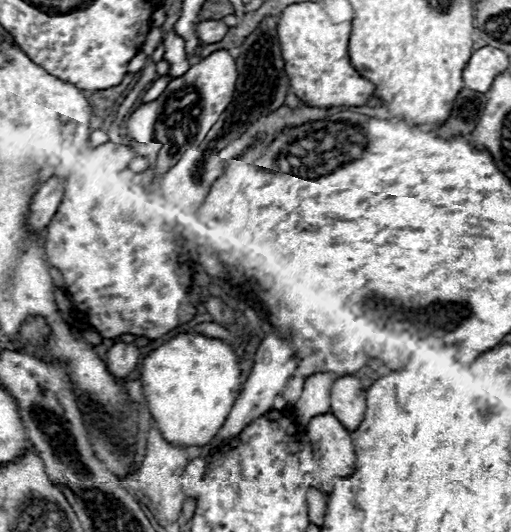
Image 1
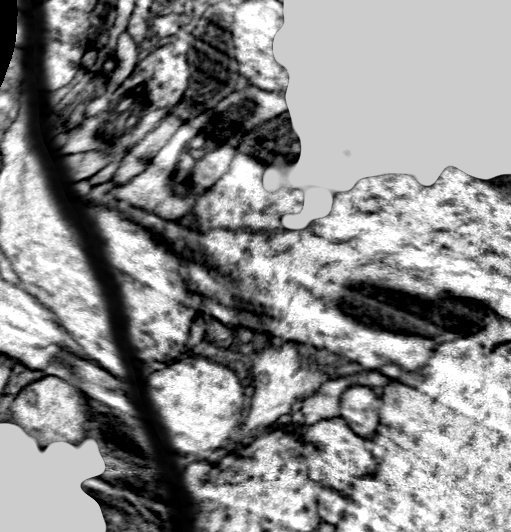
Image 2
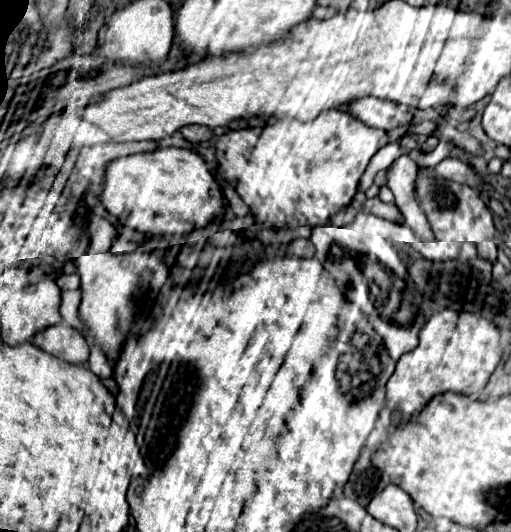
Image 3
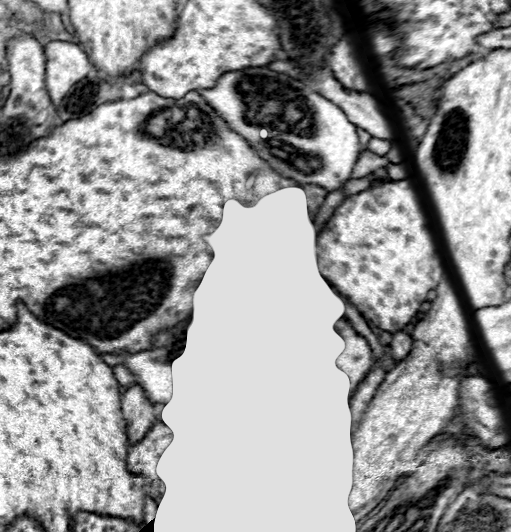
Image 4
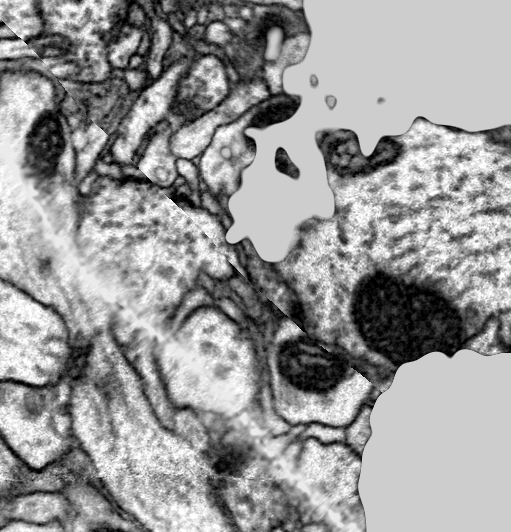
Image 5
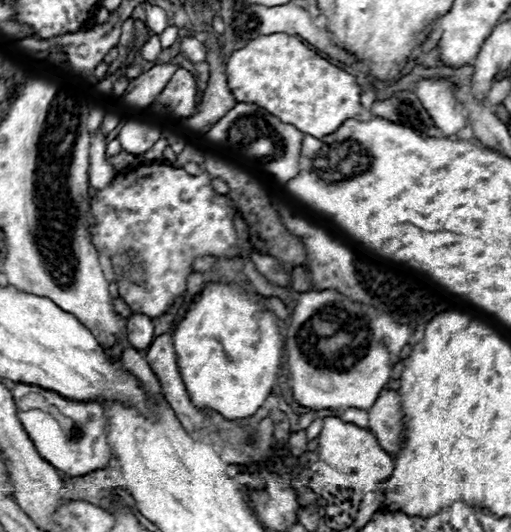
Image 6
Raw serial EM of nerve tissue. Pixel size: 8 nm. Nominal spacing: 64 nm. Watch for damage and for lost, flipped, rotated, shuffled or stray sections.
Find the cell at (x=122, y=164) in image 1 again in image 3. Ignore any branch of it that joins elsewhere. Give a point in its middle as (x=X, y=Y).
(x=402, y=175)

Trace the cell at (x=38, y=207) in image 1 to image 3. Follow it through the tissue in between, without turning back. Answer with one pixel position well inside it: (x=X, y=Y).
(x=379, y=113)

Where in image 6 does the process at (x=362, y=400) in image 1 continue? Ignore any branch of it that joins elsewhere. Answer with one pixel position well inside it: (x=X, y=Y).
(x=385, y=420)

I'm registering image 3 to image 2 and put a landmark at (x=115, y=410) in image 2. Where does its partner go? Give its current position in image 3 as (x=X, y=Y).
(x=137, y=71)

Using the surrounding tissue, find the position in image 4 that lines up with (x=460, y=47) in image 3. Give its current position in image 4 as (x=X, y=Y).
(x=496, y=112)

